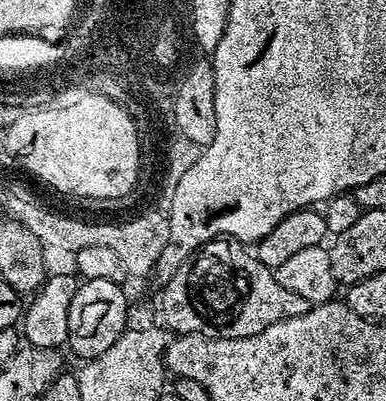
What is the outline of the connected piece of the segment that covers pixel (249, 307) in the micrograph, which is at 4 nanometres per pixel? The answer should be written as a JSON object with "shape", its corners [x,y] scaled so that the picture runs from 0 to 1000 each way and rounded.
{"shape":[[[598,594],[539,599],[508,621],[505,631],[474,648],[446,691],[422,701],[415,741],[404,748],[409,808],[446,833],[510,828],[516,838],[573,838],[575,843],[648,843],[689,813],[741,793],[767,793],[808,771],[811,756],[775,733],[762,733],[712,693],[707,671],[666,643],[661,626],[642,628],[630,606]]]}

